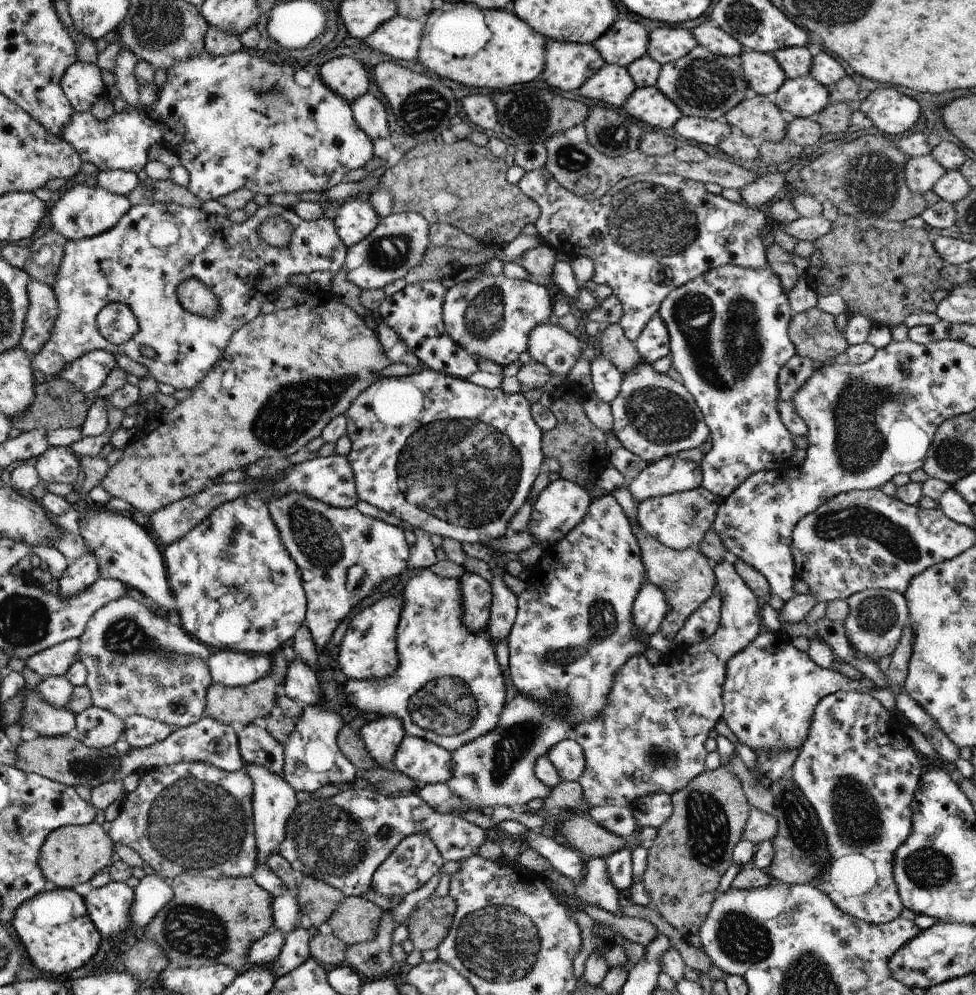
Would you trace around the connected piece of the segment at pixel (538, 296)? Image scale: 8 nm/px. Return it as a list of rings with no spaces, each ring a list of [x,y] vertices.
[[[505,275],[481,276],[474,280],[459,282],[445,296],[444,320],[446,330],[454,342],[466,348],[474,358],[488,358],[502,368],[518,361],[522,352],[529,349],[529,333],[540,324],[550,324],[552,314],[551,294],[544,286],[523,279],[512,279]]]

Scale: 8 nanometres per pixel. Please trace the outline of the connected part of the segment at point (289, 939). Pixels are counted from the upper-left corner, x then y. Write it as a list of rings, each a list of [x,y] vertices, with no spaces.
[[[300,922],[296,930],[292,930],[286,937],[286,944],[282,946],[282,952],[278,959],[271,964],[271,969],[276,972],[276,978],[281,978],[292,972],[311,958],[310,936],[306,922]]]

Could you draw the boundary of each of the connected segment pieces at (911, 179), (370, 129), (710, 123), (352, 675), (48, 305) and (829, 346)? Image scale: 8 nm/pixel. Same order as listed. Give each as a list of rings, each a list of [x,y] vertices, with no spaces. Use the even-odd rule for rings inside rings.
[[[931,154],[909,158],[905,170],[908,188],[920,194],[933,190],[934,184],[946,171]]]
[[[370,92],[356,98],[351,103],[353,108],[353,116],[356,118],[358,125],[365,130],[374,140],[378,138],[390,137],[390,130],[388,130],[388,114],[384,104],[372,96]]]
[[[685,114],[677,120],[674,127],[674,132],[678,132],[682,138],[692,140],[696,144],[708,144],[708,146],[719,146],[730,138],[733,132],[733,126],[724,119],[710,120]]]
[[[395,593],[361,609],[351,617],[338,652],[338,666],[348,680],[386,678],[397,671],[400,654],[397,652],[397,628],[400,626],[404,596]]]
[[[30,278],[26,290],[28,290],[29,308],[19,346],[30,352],[30,356],[37,356],[53,335],[60,306],[57,294],[50,285]]]
[[[817,307],[794,314],[788,335],[798,355],[820,364],[847,353],[850,346],[836,328],[835,317]]]

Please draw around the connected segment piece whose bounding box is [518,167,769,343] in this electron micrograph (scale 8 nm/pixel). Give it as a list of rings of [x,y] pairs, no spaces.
[[[544,167],[525,172],[518,186],[539,207],[539,218],[535,224],[541,243],[552,246],[557,253],[562,252],[572,258],[586,256],[594,262],[591,280],[597,285],[608,285],[612,295],[622,302],[623,316],[619,324],[632,343],[636,343],[652,315],[660,311],[661,304],[674,288],[726,264],[754,269],[769,267],[767,248],[761,235],[769,220],[765,209],[750,207],[744,202],[732,202],[722,195],[708,192],[704,183],[679,174],[647,173],[625,178],[602,198],[593,201],[570,192]]]

